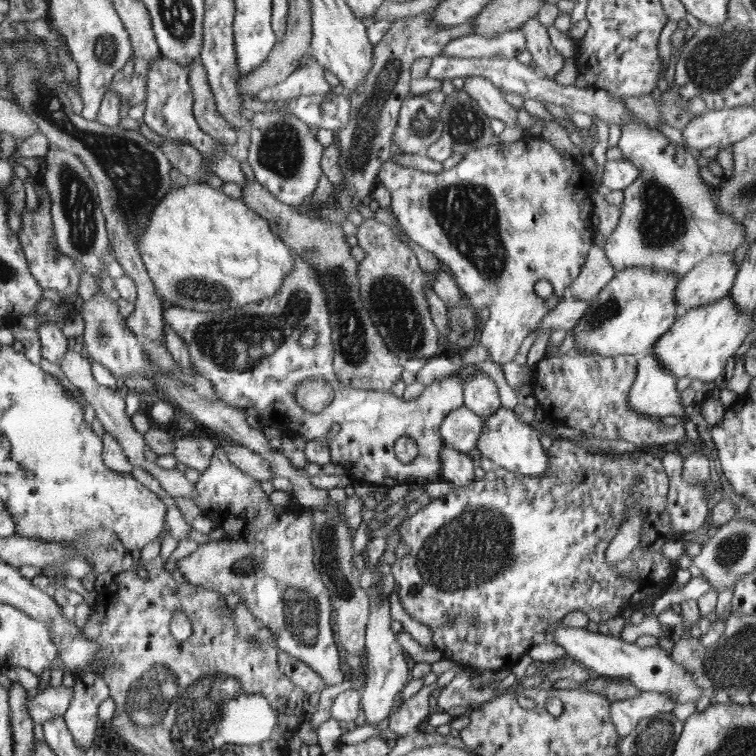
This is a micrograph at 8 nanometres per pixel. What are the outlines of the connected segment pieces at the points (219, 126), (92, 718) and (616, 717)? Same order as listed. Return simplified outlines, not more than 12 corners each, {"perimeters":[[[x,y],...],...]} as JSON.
{"perimeters":[[[201,60],[187,69],[199,127],[222,144],[236,133],[217,110]],[[94,671],[76,674],[63,714],[74,745],[90,752],[109,688]],[[644,692],[610,705],[623,738],[643,718],[671,712],[670,694]]]}

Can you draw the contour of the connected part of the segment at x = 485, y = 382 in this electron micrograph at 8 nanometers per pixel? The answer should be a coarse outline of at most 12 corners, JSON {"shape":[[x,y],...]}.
{"shape":[[484,373],[466,380],[463,405],[483,421],[501,408]]}

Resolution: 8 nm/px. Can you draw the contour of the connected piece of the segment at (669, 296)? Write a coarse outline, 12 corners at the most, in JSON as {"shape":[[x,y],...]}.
{"shape":[[618,270],[575,324],[578,353],[644,356],[680,278]]}

